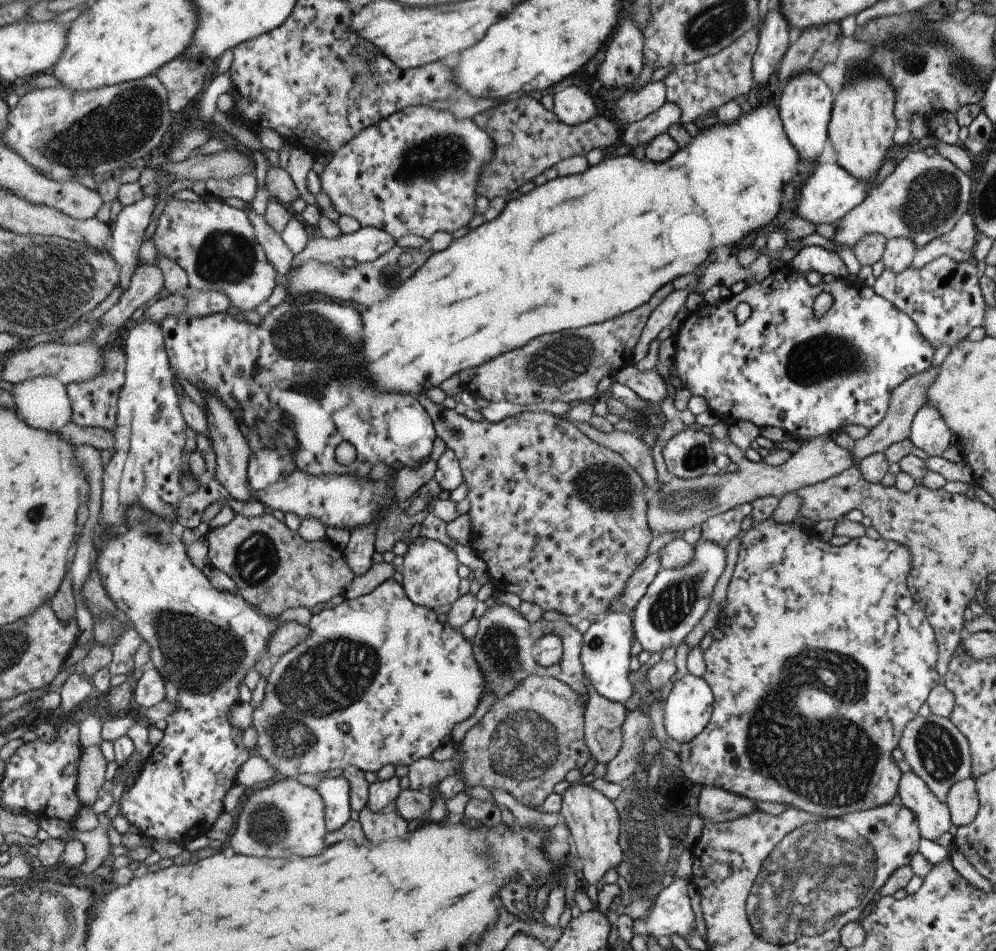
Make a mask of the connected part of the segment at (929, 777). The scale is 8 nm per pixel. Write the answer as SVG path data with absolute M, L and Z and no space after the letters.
M929 714L925 718L923 716L911 718L903 728L897 748L903 752L903 760L909 764L911 772L915 772L941 802L945 802L947 790L955 782L971 778L969 740L947 718L941 718L935 714Z

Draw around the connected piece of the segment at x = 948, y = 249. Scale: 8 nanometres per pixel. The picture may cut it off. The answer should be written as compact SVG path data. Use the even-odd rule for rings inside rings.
M965 212L955 224L955 228L949 230L949 234L943 234L941 238L931 240L927 246L917 250L909 268L923 268L941 256L949 256L953 262L959 264L973 262L973 252L977 244L975 230L977 226L973 222L973 216Z

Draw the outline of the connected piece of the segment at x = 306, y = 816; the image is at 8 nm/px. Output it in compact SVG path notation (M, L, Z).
M279 776L271 786L255 790L245 802L237 824L231 838L237 854L289 858L315 856L327 850L327 802L319 788L307 786L299 778Z

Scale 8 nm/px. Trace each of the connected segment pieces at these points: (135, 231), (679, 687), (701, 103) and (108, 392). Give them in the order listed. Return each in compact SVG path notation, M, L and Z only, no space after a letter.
M147 196L139 204L127 206L117 216L117 224L111 234L111 254L119 260L123 278L121 288L127 290L129 282L133 278L135 268L139 266L139 250L145 240L145 232L151 224L151 216L155 212L159 196Z
M685 674L679 682L669 684L667 696L663 696L665 704L663 704L663 726L669 738L673 738L677 744L687 744L691 742L695 736L699 736L713 712L713 692L711 686L707 686L707 682L703 678L695 678L691 674Z
M749 30L731 46L723 48L715 56L705 56L703 60L687 66L677 66L665 80L667 86L667 102L675 102L681 108L681 126L685 122L695 122L695 118L715 112L719 106L727 104L735 96L747 94L753 86L753 54L759 44L759 32Z
M109 344L105 348L105 370L103 374L87 380L87 382L73 382L67 386L69 396L73 400L73 422L79 426L97 426L105 428L109 432L115 432L119 428L119 402L123 396L123 388L127 386L127 364L129 356L125 352L125 346Z

